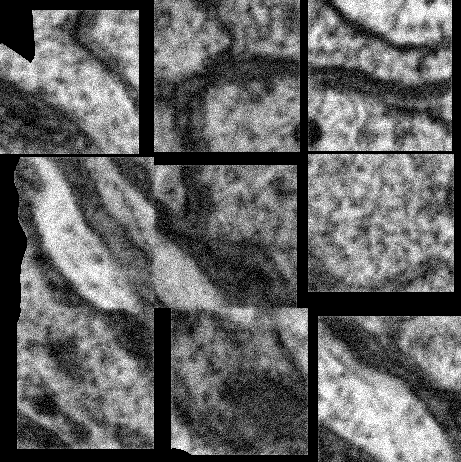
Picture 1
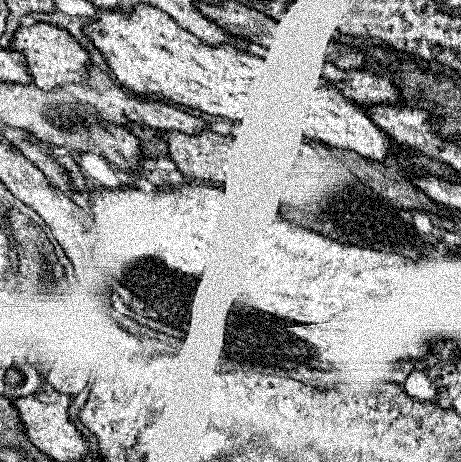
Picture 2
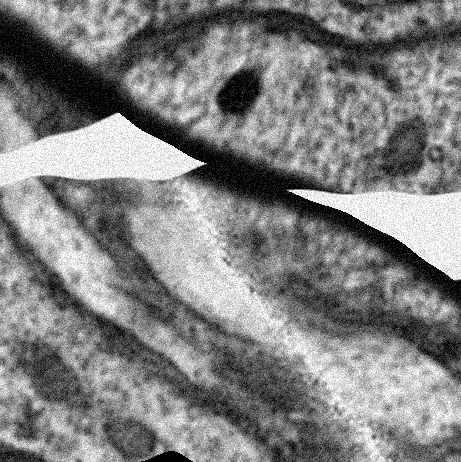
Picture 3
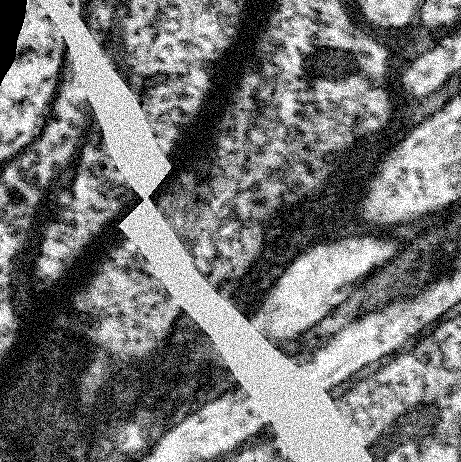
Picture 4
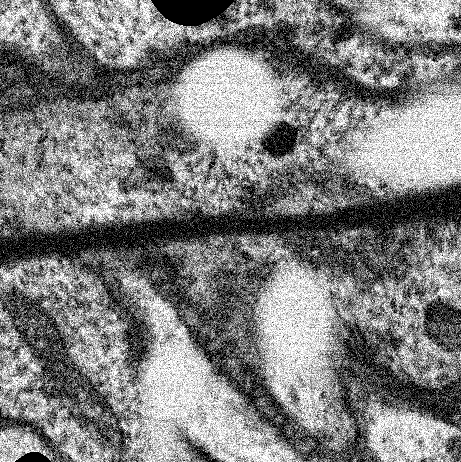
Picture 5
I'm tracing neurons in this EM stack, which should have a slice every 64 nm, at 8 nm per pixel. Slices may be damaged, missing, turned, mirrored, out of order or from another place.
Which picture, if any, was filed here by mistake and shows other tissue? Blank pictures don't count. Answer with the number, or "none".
2

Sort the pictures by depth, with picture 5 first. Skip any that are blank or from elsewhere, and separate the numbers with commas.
5, 4, 3, 1

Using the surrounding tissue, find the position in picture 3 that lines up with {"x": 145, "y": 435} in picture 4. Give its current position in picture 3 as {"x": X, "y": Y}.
{"x": 85, "y": 208}

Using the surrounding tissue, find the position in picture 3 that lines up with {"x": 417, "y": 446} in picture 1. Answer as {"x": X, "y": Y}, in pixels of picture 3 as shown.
{"x": 413, "y": 384}

